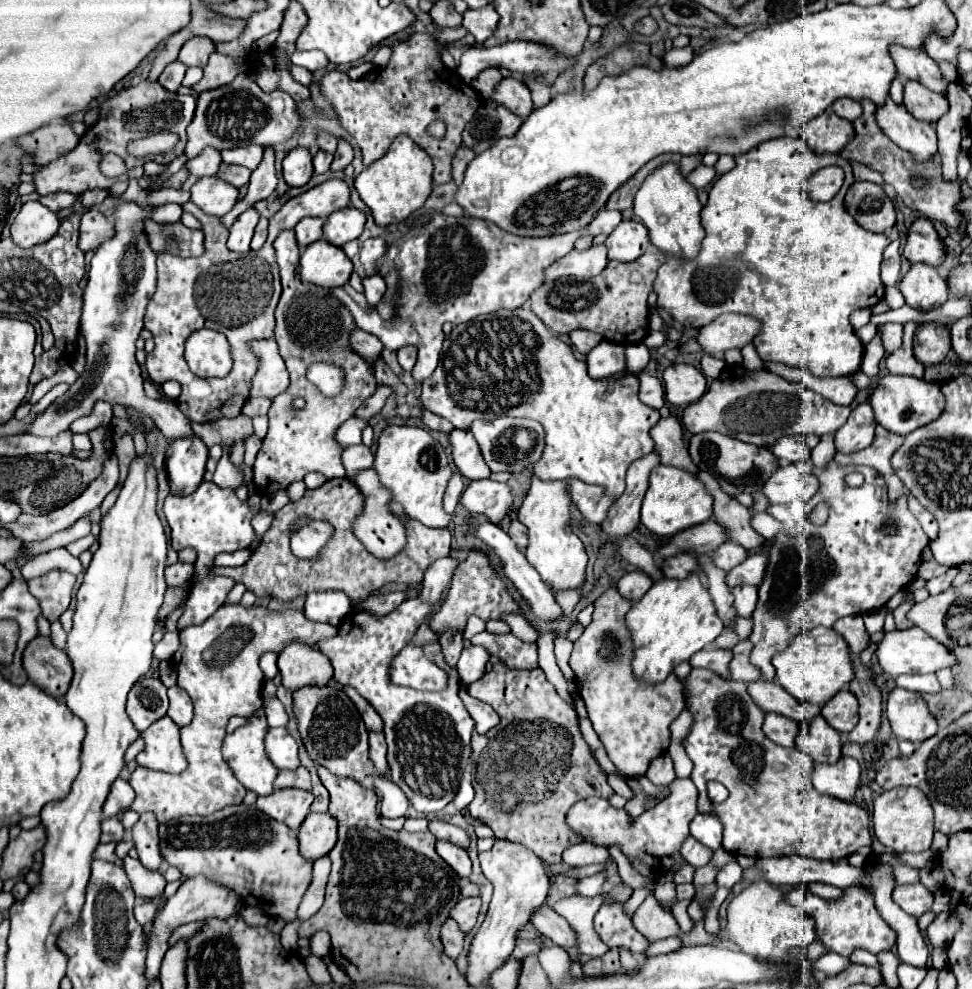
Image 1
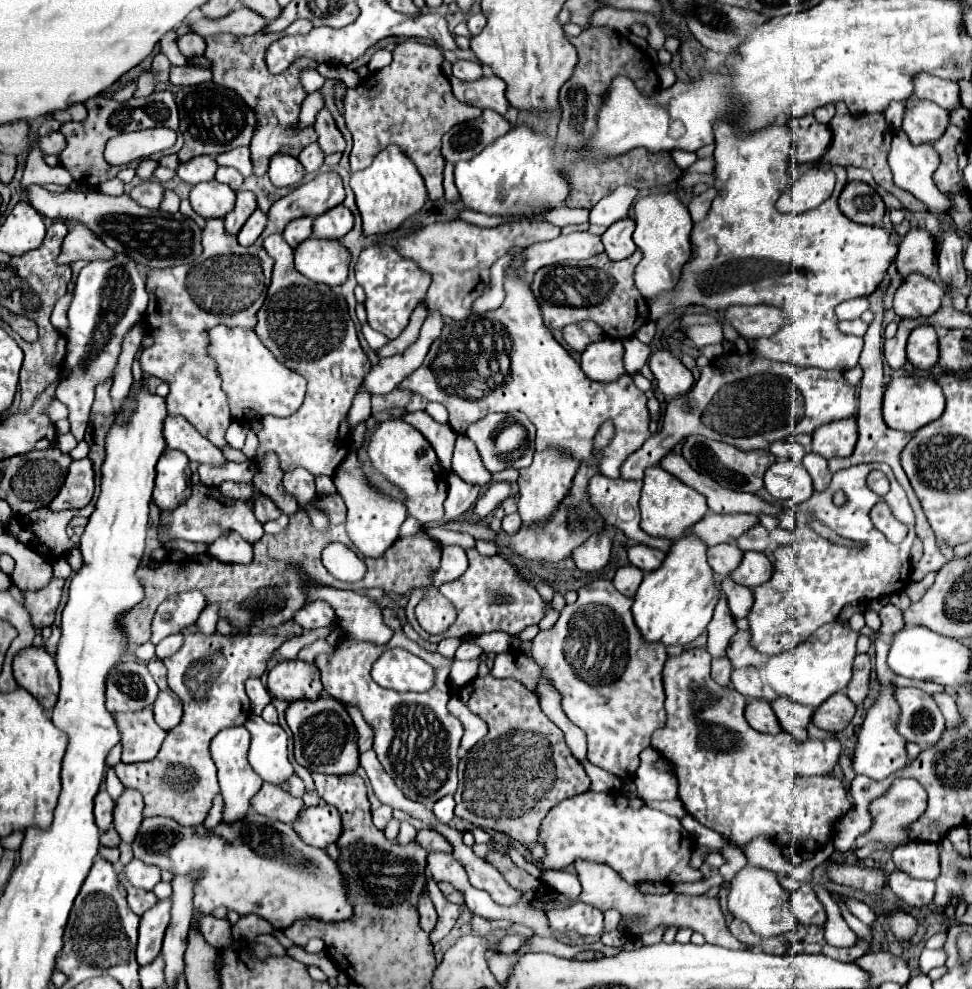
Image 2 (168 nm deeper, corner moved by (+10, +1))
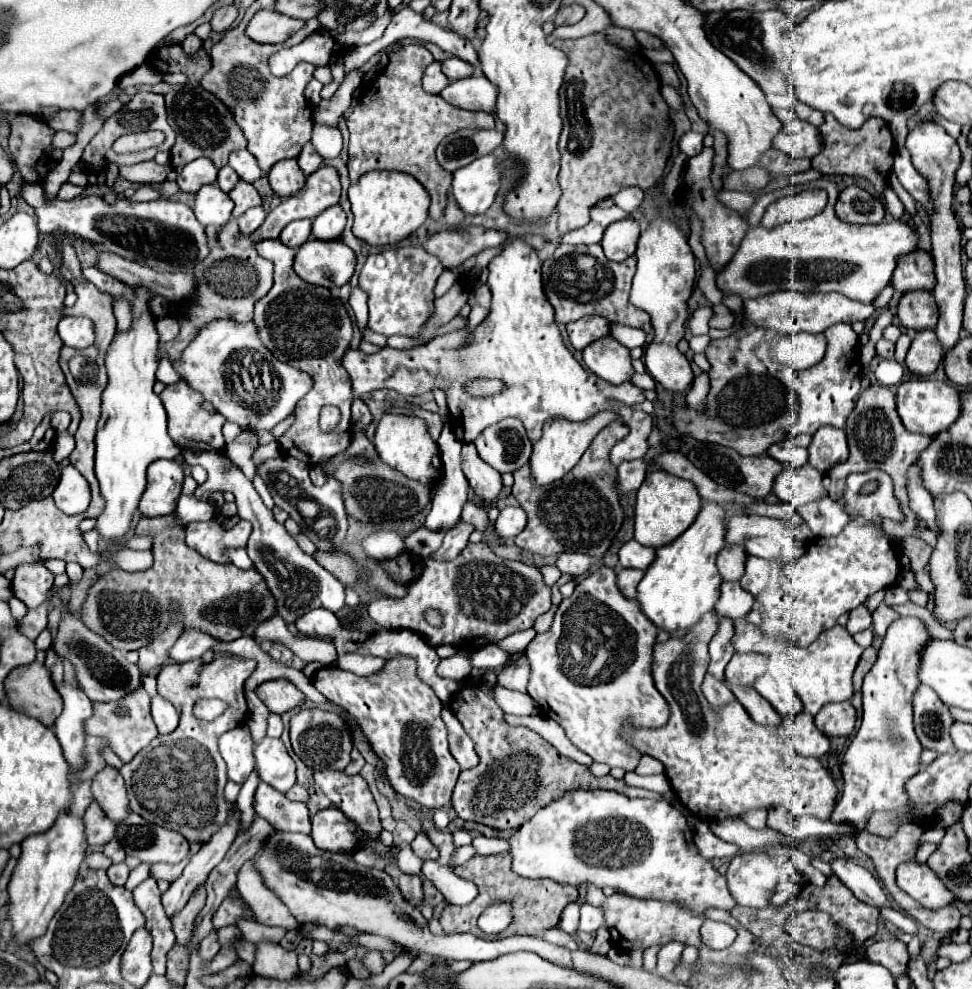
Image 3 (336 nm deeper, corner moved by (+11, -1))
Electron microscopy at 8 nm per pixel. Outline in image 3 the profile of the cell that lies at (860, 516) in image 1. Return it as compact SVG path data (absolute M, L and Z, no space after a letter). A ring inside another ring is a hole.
M882 470L850 474L844 500L846 512L852 516L852 522L844 532L832 538L816 538L800 560L782 568L776 586L756 596L764 618L760 628L768 636L788 640L796 646L808 646L820 632L832 628L842 614L864 604L870 594L892 586L898 580L900 560L898 552L894 552L894 542L882 538L876 528L882 524L882 518L902 520L900 504L892 492L892 478ZM866 482L876 482L876 490L864 494L862 488Z

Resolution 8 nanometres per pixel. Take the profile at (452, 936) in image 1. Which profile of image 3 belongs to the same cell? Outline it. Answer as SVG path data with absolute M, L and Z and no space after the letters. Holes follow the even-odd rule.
M400 874L398 876L398 886L404 894L406 900L410 900L414 906L420 904L420 896L422 896L422 880L416 874Z

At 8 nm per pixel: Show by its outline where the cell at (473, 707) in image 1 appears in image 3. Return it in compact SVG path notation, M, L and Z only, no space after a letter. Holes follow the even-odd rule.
M444 708L442 710L442 720L446 724L448 730L448 742L450 742L450 754L454 756L454 760L460 764L462 770L470 770L478 764L478 754L474 752L474 742L468 738L468 734L464 732L462 724L458 722L458 718L454 716L452 710Z

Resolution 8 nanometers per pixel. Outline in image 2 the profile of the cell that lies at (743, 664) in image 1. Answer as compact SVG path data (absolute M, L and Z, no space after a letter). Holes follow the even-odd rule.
M737 632L729 646L727 646L727 658L731 660L731 666L737 670L737 668L747 668L747 666L755 666L755 668L761 668L769 656L763 656L759 652L755 652L749 644L749 632Z

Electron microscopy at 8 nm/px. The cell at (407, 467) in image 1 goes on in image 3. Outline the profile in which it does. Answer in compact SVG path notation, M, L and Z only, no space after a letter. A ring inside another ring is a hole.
M384 412L384 416L378 422L376 436L374 436L374 446L380 454L380 458L402 472L404 476L430 484L440 476L442 462L440 462L440 450L438 444L432 440L428 426L422 418L418 416L408 416L408 414L394 414L394 412Z

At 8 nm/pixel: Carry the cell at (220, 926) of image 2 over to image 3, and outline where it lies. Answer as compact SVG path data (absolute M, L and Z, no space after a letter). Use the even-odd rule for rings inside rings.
M210 932L202 942L200 942L200 956L202 956L202 960L212 960L212 956L216 954L220 950L220 944L218 944L218 938L216 938L216 934L214 932Z

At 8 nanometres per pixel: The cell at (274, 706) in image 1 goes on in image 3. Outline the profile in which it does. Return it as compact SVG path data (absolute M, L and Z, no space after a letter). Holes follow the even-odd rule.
M270 714L270 718L268 718L268 736L270 738L280 738L282 736L282 730L284 730L284 726L282 726L280 716Z

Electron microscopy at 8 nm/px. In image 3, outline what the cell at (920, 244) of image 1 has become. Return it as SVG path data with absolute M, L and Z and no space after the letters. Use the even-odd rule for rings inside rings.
M916 250L898 260L898 266L892 276L892 288L900 294L912 290L932 290L934 280L934 262L932 256L924 250Z

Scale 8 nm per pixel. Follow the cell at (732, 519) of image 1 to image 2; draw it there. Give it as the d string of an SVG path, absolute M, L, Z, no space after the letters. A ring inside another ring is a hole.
M757 524L755 528L743 532L735 542L743 552L747 552L747 550L763 552L769 546L769 530L765 530L761 524Z

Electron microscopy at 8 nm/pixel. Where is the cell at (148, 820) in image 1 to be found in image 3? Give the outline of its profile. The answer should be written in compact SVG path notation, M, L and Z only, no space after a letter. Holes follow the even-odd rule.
M104 766L92 780L92 796L114 822L122 822L128 814L128 796L124 780L114 766Z

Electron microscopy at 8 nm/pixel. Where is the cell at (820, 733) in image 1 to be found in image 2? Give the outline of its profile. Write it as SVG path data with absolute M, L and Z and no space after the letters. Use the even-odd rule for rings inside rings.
M779 696L771 704L771 708L773 708L775 716L779 718L783 730L789 732L797 742L805 742L809 738L807 726L809 726L811 716L813 716L811 706L803 706L803 704L791 702L791 698L787 698L787 696Z

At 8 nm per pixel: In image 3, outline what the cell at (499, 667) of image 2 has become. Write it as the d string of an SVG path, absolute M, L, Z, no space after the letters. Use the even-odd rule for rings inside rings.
M522 656L520 660L508 664L506 668L502 668L498 672L498 684L510 690L518 690L518 692L526 692L526 684L528 684L528 676L530 676L530 666L526 656Z

